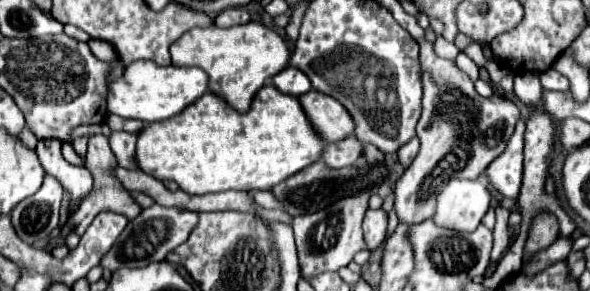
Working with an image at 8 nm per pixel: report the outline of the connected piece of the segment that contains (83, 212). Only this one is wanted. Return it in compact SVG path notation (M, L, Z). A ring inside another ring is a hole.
M90 137L90 143L88 143L88 155L86 155L86 169L92 173L94 177L94 187L90 191L90 195L80 203L78 211L72 215L72 219L68 221L68 225L62 229L62 239L66 237L68 229L74 227L78 235L82 235L88 225L92 223L92 219L100 213L100 211L114 211L114 213L120 213L124 215L126 219L134 219L140 215L142 207L132 199L132 195L124 189L124 185L118 181L118 177L114 175L114 169L118 167L118 161L108 145L108 137Z

